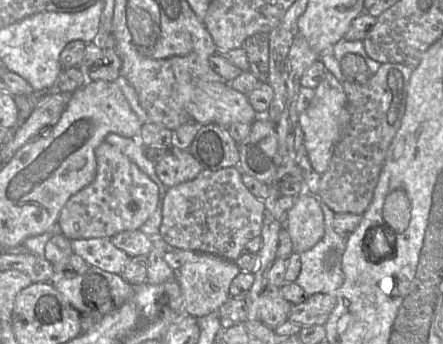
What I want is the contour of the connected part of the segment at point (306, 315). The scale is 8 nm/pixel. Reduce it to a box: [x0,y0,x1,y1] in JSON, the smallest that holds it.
[288,293,337,326]

